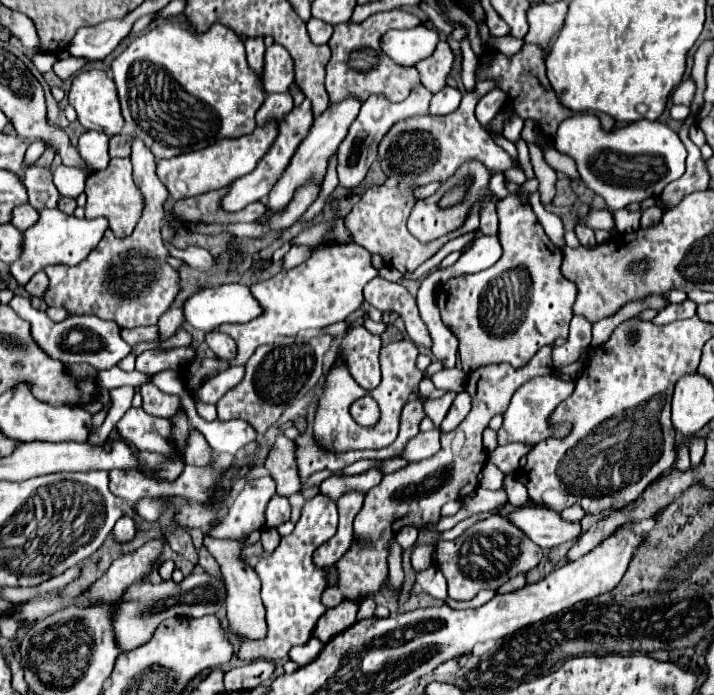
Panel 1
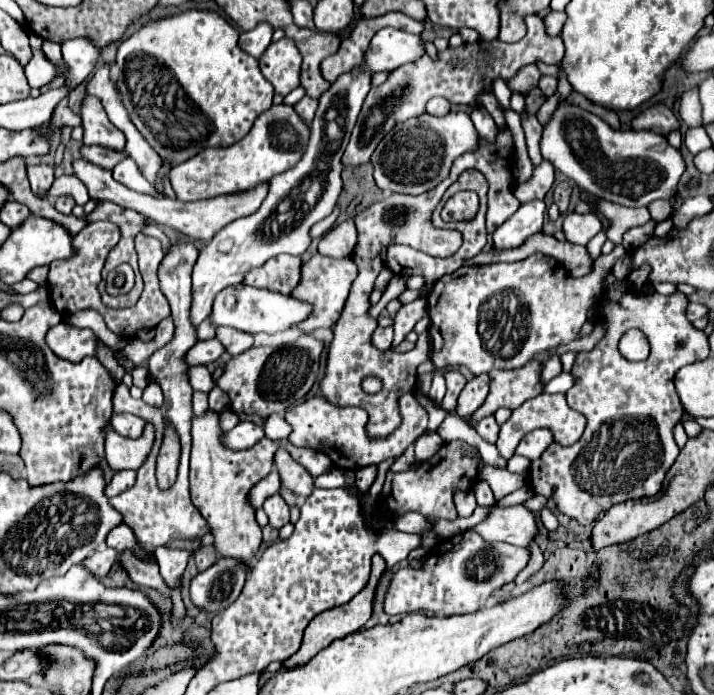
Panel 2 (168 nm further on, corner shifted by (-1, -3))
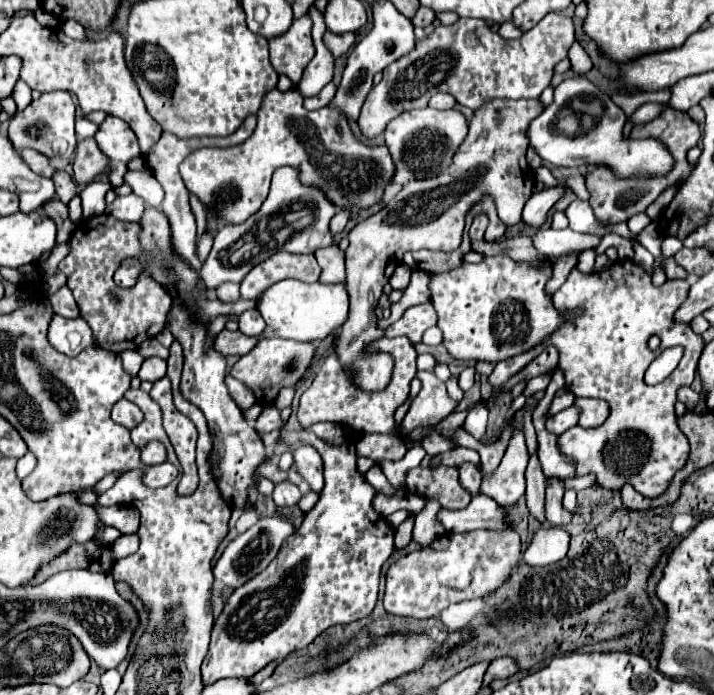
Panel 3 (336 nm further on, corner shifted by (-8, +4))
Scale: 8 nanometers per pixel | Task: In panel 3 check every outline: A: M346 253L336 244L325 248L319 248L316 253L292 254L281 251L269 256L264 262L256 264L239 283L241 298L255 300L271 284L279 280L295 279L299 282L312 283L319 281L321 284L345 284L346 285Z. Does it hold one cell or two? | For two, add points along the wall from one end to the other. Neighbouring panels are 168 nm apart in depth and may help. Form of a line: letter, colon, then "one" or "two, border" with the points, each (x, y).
A: two, border (315, 253), (314, 257), (320, 269), (319, 280)

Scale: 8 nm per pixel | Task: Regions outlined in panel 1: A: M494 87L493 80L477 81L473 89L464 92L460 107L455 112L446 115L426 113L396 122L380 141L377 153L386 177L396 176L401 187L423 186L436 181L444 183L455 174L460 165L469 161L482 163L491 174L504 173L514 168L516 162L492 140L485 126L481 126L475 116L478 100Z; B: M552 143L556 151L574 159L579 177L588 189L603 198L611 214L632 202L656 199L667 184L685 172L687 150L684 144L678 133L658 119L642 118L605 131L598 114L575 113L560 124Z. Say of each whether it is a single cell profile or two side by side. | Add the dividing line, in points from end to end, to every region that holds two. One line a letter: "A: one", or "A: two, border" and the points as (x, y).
A: one
B: one

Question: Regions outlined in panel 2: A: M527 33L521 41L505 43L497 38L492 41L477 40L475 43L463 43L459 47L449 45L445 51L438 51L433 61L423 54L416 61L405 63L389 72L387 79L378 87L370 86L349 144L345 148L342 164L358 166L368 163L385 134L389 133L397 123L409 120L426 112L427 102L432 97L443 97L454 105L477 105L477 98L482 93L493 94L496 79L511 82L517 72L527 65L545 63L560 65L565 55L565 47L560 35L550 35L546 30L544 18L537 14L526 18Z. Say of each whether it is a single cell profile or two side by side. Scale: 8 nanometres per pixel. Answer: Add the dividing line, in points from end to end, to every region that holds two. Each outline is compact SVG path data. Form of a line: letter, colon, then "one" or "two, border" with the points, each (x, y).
A: one

